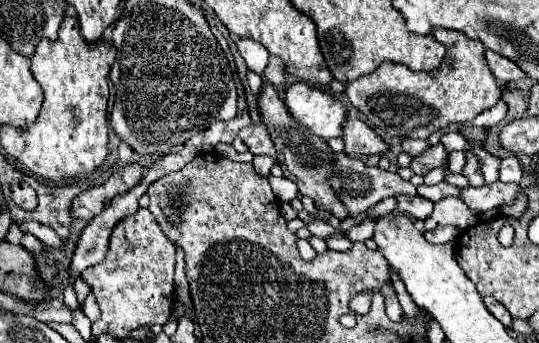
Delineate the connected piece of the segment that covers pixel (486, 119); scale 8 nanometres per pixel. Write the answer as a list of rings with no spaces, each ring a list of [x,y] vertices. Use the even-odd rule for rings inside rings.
[[[499,101],[495,107],[483,111],[481,115],[477,115],[475,127],[495,127],[505,115],[507,115],[507,103]]]

